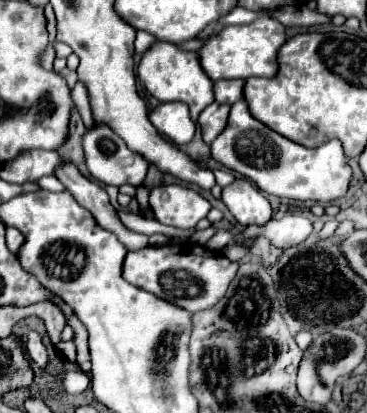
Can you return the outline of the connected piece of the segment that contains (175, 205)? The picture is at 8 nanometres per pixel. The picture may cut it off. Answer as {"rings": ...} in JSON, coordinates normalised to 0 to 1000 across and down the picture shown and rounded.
{"rings":[[[441,448],[409,462],[420,530],[485,554],[523,554],[572,511],[572,492],[523,458],[490,448]]]}

